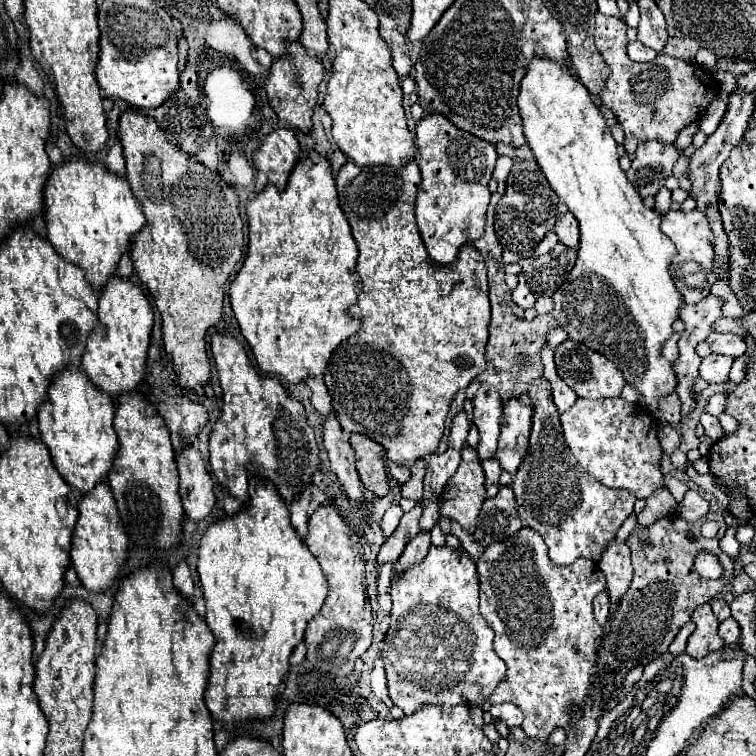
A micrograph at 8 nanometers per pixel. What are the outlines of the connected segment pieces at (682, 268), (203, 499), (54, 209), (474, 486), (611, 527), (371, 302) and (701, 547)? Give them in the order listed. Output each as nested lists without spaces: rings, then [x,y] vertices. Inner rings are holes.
[[[694,209],[690,213],[684,211],[668,211],[662,215],[662,233],[676,245],[676,257],[672,259],[670,275],[680,291],[682,299],[686,303],[696,303],[704,299],[710,293],[710,287],[714,285],[714,273],[712,273],[712,257],[714,257],[714,235],[708,229],[708,219],[702,211]]]
[[[188,445],[176,455],[178,473],[180,473],[180,497],[186,517],[200,521],[212,513],[214,507],[214,483],[202,461],[198,449]]]
[[[64,159],[60,165],[52,167],[50,177],[44,183],[44,221],[46,221],[46,237],[52,247],[74,265],[80,265],[86,273],[86,279],[92,287],[102,289],[106,281],[116,273],[118,261],[124,253],[130,251],[130,237],[136,235],[144,227],[144,213],[140,201],[134,197],[126,177],[112,173],[102,163],[80,161],[80,159]]]
[[[462,449],[462,463],[458,471],[446,481],[444,503],[440,505],[440,515],[446,515],[462,525],[464,531],[472,533],[476,527],[476,517],[486,499],[484,469],[476,449]]]
[[[544,377],[532,383],[528,397],[534,405],[530,447],[512,479],[520,519],[526,527],[544,537],[550,559],[556,565],[570,565],[578,557],[598,561],[608,541],[614,539],[624,519],[632,513],[636,497],[626,489],[600,485],[600,481],[582,469],[572,453],[568,453],[560,429],[560,413],[552,401],[550,383]]]
[[[414,159],[406,161],[400,169],[392,169],[390,165],[358,167],[354,161],[348,161],[336,175],[340,207],[360,251],[356,269],[364,285],[358,303],[348,309],[348,315],[360,319],[362,327],[336,347],[328,361],[324,383],[342,429],[372,437],[384,445],[388,459],[398,465],[414,463],[436,451],[454,393],[466,389],[486,369],[484,347],[490,325],[486,263],[482,255],[476,247],[466,245],[460,249],[456,261],[448,265],[436,265],[428,257],[414,217],[418,185],[420,169]]]
[[[712,511],[694,523],[688,523],[680,515],[672,513],[662,519],[656,519],[648,527],[640,527],[640,525],[634,527],[634,531],[626,539],[626,543],[630,545],[630,551],[632,551],[634,579],[632,579],[630,589],[620,599],[616,613],[610,617],[610,623],[608,623],[610,631],[602,637],[602,643],[598,649],[594,681],[596,681],[596,677],[600,677],[604,673],[620,673],[620,677],[624,677],[632,667],[650,663],[656,655],[666,653],[672,639],[680,631],[680,627],[692,619],[692,611],[698,605],[708,603],[710,599],[716,599],[724,591],[724,587],[730,583],[730,579],[734,575],[734,569],[732,569],[734,559],[728,557],[718,545],[718,541],[724,537],[724,533],[726,533],[724,517],[718,513],[712,513]],[[706,519],[714,519],[720,523],[720,531],[714,539],[706,539],[700,533],[700,525]],[[688,531],[694,533],[692,541],[686,537]],[[642,537],[650,537],[652,547],[642,547],[638,543],[638,539],[642,539]],[[700,551],[706,551],[706,553],[712,553],[718,557],[718,561],[724,569],[718,579],[704,579],[696,573],[694,559]]]

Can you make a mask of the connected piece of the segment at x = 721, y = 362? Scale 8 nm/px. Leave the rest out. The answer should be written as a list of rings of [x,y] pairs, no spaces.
[[[710,353],[700,363],[700,377],[708,383],[724,383],[728,379],[728,371],[732,365],[732,357]]]

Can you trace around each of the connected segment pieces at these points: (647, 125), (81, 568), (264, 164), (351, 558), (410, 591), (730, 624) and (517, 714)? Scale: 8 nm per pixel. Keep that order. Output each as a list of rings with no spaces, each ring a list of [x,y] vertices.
[[[596,13],[594,41],[610,69],[606,85],[600,91],[600,103],[612,109],[626,133],[624,147],[628,153],[634,153],[636,147],[648,139],[660,139],[668,143],[676,141],[678,133],[686,125],[694,123],[712,101],[714,81],[704,77],[702,67],[664,53],[660,53],[652,63],[630,61],[627,55],[627,30],[628,25],[624,21]]]
[[[98,483],[90,493],[86,493],[78,505],[78,523],[72,533],[72,549],[70,559],[76,567],[76,573],[82,581],[82,585],[88,591],[102,593],[106,591],[120,575],[120,569],[128,555],[128,539],[124,525],[120,521],[116,501],[112,497],[112,491],[108,489],[108,483]]]
[[[280,127],[264,137],[262,145],[252,153],[254,167],[260,171],[270,171],[268,181],[278,189],[286,187],[290,171],[300,159],[300,145],[294,133],[286,127]]]
[[[332,505],[318,507],[308,521],[306,545],[318,559],[326,579],[328,579],[328,597],[316,619],[308,623],[304,641],[306,641],[306,659],[336,677],[346,677],[354,671],[354,661],[364,655],[372,643],[372,607],[368,591],[376,587],[376,555],[384,541],[380,529],[382,517],[376,513],[372,525],[366,529],[350,529],[338,511]]]
[[[430,547],[428,555],[424,557],[424,561],[420,565],[414,565],[412,569],[408,569],[400,579],[394,579],[390,585],[390,595],[392,595],[392,623],[390,629],[384,637],[384,641],[380,643],[380,653],[382,653],[382,661],[386,667],[386,677],[388,677],[388,689],[390,689],[390,699],[394,701],[396,707],[400,707],[404,711],[404,715],[412,715],[418,707],[434,703],[434,705],[482,705],[496,689],[496,685],[502,681],[506,667],[504,661],[496,655],[494,647],[492,647],[492,639],[494,639],[494,631],[490,629],[490,625],[486,625],[484,617],[478,611],[478,579],[476,579],[476,563],[468,557],[466,551],[454,551],[450,547]]]
[[[732,617],[720,623],[720,637],[726,641],[726,645],[740,643],[740,627],[736,625],[736,621]]]
[[[512,703],[491,706],[489,712],[494,719],[506,721],[507,726],[510,727],[510,729],[521,725],[524,719],[522,711]]]

